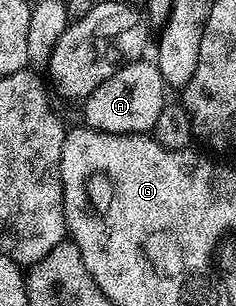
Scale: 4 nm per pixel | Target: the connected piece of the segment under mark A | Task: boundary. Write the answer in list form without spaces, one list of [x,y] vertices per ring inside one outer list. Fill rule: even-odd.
[[[140,59],[130,62],[126,65],[119,66],[113,76],[105,79],[97,91],[93,91],[82,102],[83,117],[86,128],[96,129],[102,133],[142,133],[150,134],[157,123],[157,115],[161,115],[165,102],[168,100],[168,86],[163,83],[163,76],[159,70],[158,64],[154,60]]]

